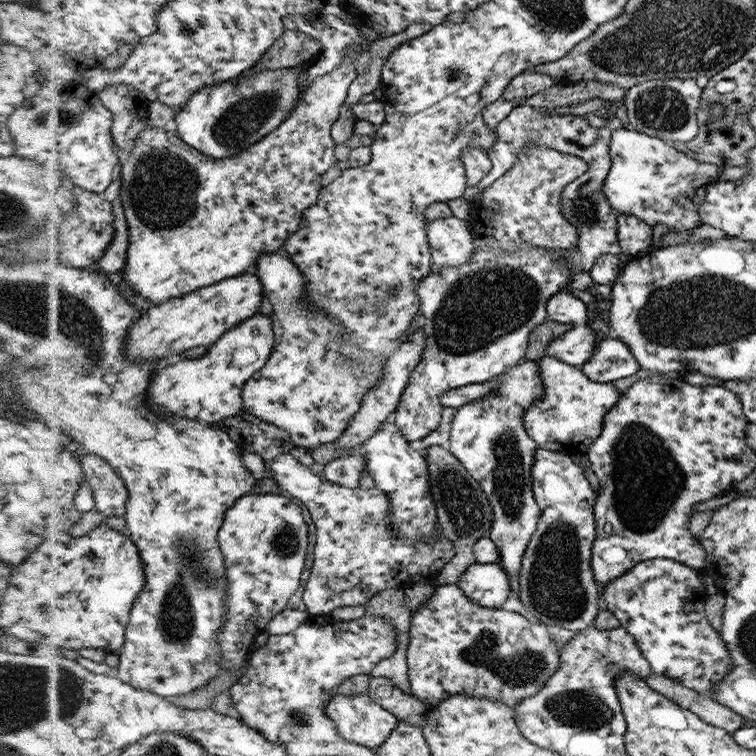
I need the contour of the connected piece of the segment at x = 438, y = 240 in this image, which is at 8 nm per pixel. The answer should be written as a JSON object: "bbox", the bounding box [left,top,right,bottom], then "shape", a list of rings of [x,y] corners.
{"bbox":[427,216,476,270],"shape":[[[449,216],[428,221],[427,238],[431,240],[435,270],[443,266],[462,266],[471,260],[476,248],[466,220]]]}

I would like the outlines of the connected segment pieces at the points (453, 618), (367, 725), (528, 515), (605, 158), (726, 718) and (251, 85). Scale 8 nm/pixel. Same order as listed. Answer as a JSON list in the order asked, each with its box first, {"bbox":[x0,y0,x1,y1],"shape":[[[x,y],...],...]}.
[{"bbox":[406,583,563,711],"shape":[[[457,583],[447,585],[436,585],[434,596],[428,600],[427,604],[422,609],[418,609],[412,613],[411,625],[409,628],[409,642],[408,650],[406,651],[406,659],[408,666],[408,680],[410,684],[410,690],[417,696],[417,699],[424,704],[426,711],[431,711],[436,708],[436,705],[446,701],[448,697],[459,696],[459,694],[468,695],[471,697],[478,697],[483,699],[494,699],[503,703],[507,703],[508,706],[516,708],[522,701],[528,697],[534,697],[540,693],[540,690],[548,684],[548,681],[555,676],[560,670],[560,665],[563,664],[561,660],[562,651],[556,643],[554,637],[548,633],[546,624],[540,625],[540,623],[532,623],[527,620],[523,615],[518,612],[506,611],[505,609],[488,608],[480,606],[479,603],[474,603],[467,597],[462,587]]]},{"bbox":[326,693,399,749],"shape":[[[336,693],[326,704],[326,712],[331,723],[335,724],[345,739],[369,749],[378,749],[396,726],[399,726],[396,716],[385,707],[380,706],[380,703],[372,700],[366,693],[353,694],[352,696]]]},{"bbox":[449,359,546,578],"shape":[[[524,359],[523,363],[514,367],[510,373],[503,373],[501,378],[496,377],[499,380],[499,387],[493,394],[461,406],[451,422],[449,452],[452,452],[464,465],[468,474],[480,483],[480,488],[492,506],[493,521],[487,537],[493,540],[498,548],[499,565],[506,567],[507,574],[512,578],[522,571],[523,556],[533,532],[537,529],[541,513],[535,499],[531,478],[531,470],[536,454],[539,452],[539,444],[536,444],[531,435],[527,433],[523,422],[523,414],[527,412],[528,406],[534,405],[546,393],[546,385],[544,385],[540,370],[542,366],[539,366],[539,362]]]},{"bbox":[484,104,622,271],"shape":[[[520,104],[514,106],[513,111],[494,129],[498,134],[498,141],[489,150],[489,158],[494,168],[484,178],[484,188],[492,186],[498,178],[504,176],[517,161],[517,154],[523,153],[530,145],[544,145],[551,149],[560,148],[562,152],[583,158],[589,169],[583,177],[576,178],[575,182],[563,190],[562,201],[563,214],[568,222],[578,228],[578,258],[581,260],[583,270],[589,271],[596,259],[604,254],[622,255],[617,238],[618,213],[615,208],[612,208],[608,196],[604,195],[604,180],[612,166],[609,155],[611,130],[607,126],[596,128],[584,116],[551,114],[544,109]]]},{"bbox":[645,672,746,733],"shape":[[[654,672],[645,680],[653,690],[667,696],[684,710],[690,710],[706,723],[714,727],[722,727],[724,731],[733,733],[744,728],[746,720],[720,704],[710,696],[700,695],[694,690],[682,687],[678,682],[655,674]]]},{"bbox":[176,66,306,158],"shape":[[[306,66],[263,70],[250,78],[233,79],[200,90],[176,114],[179,136],[214,158],[230,158],[258,144],[278,129],[297,107],[302,94],[298,78],[306,71]]]}]

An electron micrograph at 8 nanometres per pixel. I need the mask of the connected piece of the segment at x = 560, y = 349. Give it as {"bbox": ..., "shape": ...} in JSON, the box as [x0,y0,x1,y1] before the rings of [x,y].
{"bbox":[545,323,599,367],"shape":[[[587,323],[576,324],[572,330],[549,342],[545,354],[570,366],[579,367],[594,354],[596,343],[599,342],[596,338],[596,333]]]}

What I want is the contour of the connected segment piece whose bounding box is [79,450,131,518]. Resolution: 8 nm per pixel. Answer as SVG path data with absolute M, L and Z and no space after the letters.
M79 450L81 455L83 467L87 474L87 479L92 483L97 498L97 510L107 517L121 516L126 518L128 512L129 500L131 497L131 490L128 488L127 482L124 480L123 475L112 466L105 458L88 452Z

